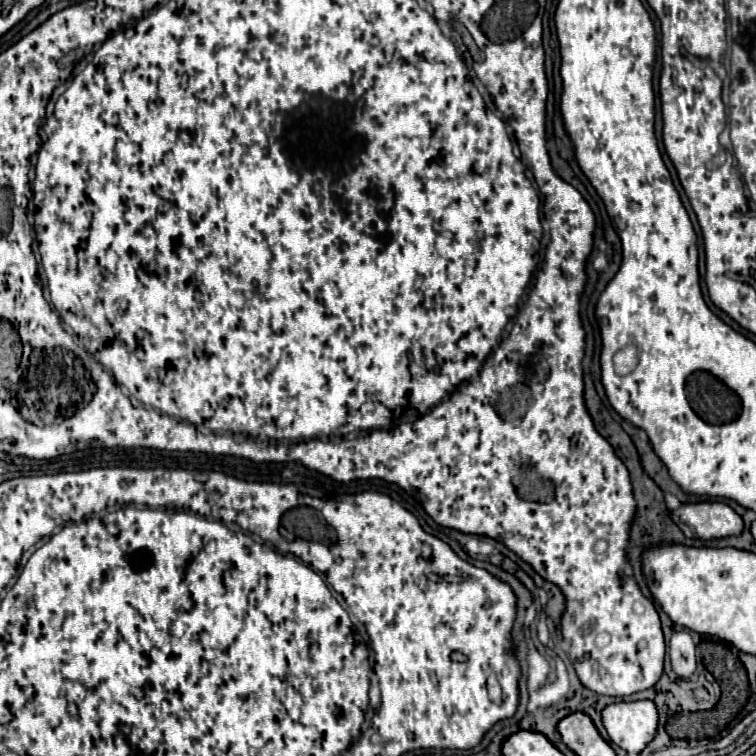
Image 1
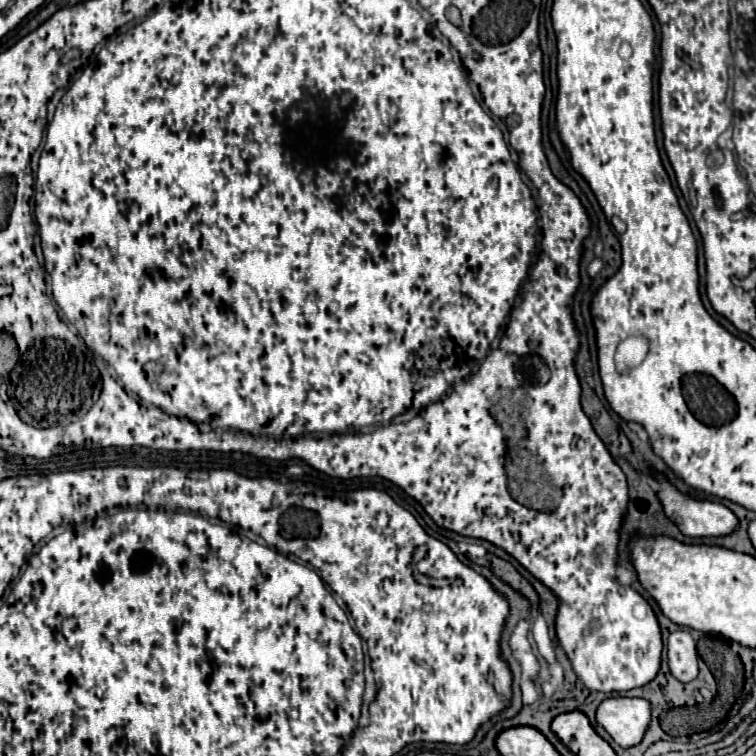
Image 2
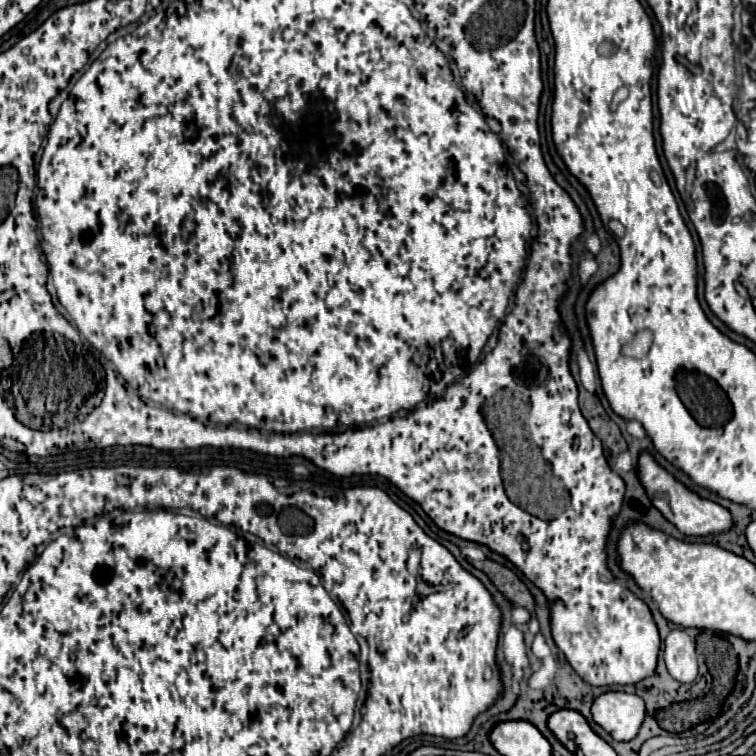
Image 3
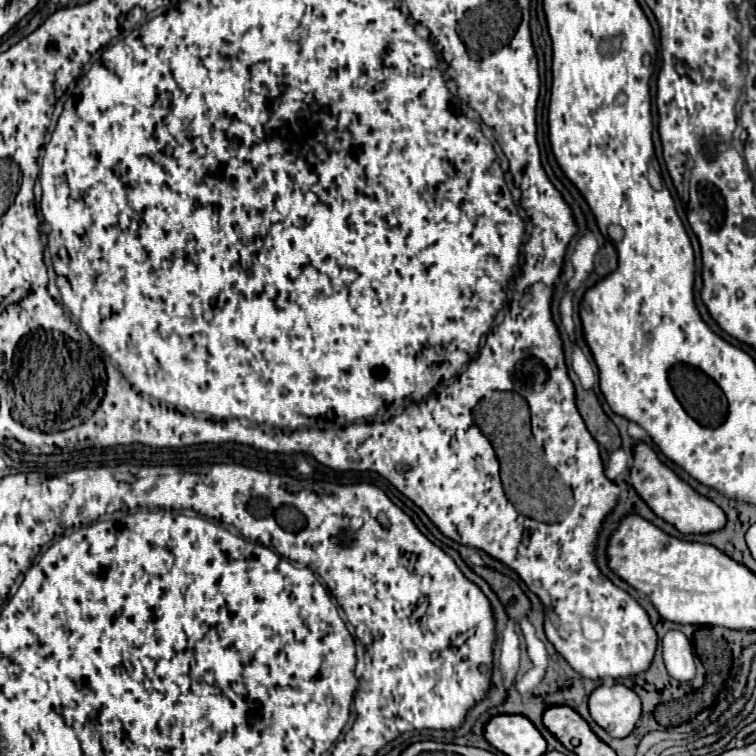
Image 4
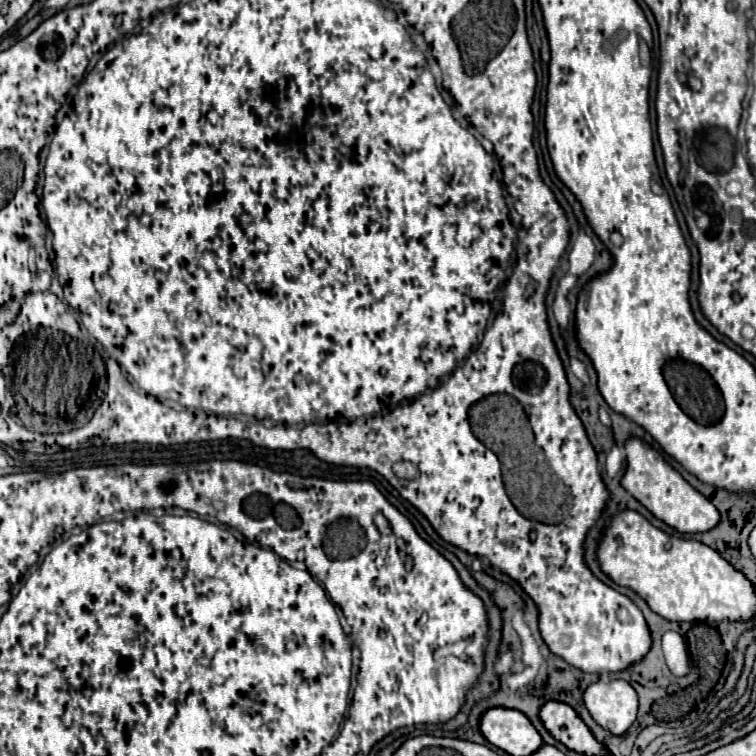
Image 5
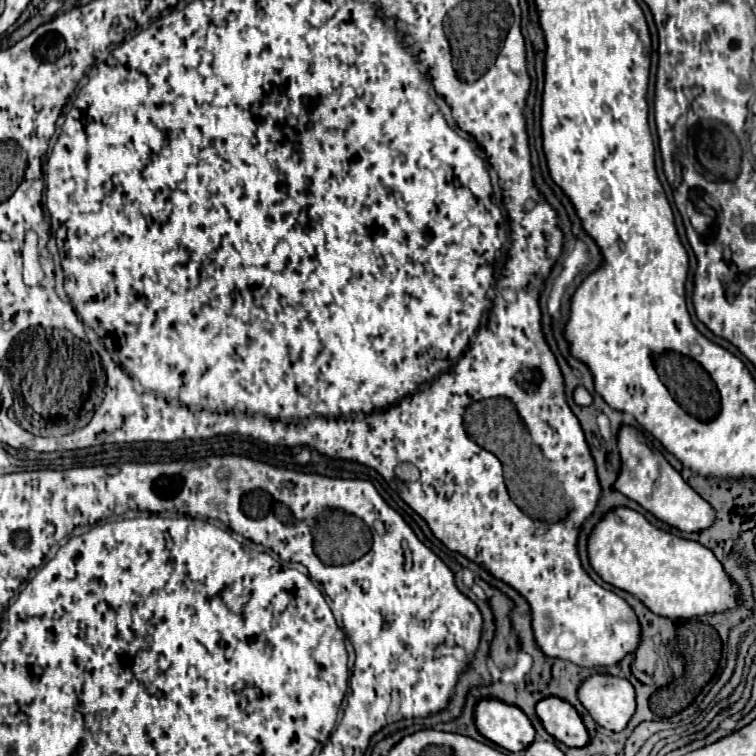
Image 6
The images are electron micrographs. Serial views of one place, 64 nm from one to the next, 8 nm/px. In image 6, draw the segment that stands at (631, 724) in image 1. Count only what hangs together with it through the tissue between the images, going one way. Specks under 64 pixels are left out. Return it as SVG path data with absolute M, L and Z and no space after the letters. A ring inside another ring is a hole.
M594 674L584 680L578 698L590 716L612 732L622 732L636 712L632 684L608 674Z

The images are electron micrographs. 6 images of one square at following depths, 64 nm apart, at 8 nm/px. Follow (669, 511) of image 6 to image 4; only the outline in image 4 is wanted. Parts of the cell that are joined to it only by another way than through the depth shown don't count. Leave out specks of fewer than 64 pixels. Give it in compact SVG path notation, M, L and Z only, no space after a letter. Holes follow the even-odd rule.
M638 444L634 448L634 466L632 466L628 482L636 488L636 492L644 498L644 502L660 518L670 522L682 534L708 534L708 532L716 532L716 530L724 528L724 524L726 524L724 510L720 506L716 506L712 500L694 492L684 480L680 480L670 468L666 468L658 460L656 452L646 444Z

